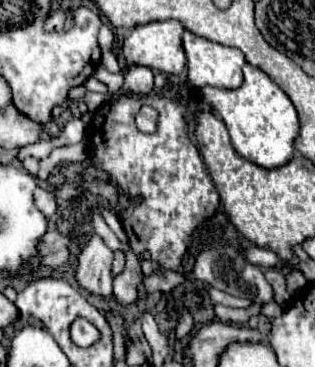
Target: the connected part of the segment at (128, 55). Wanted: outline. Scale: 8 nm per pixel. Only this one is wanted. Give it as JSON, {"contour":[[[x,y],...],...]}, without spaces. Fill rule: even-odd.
{"contour":[[[163,20],[163,22],[149,22],[149,24],[141,24],[141,26],[135,26],[129,30],[129,34],[125,36],[125,42],[123,42],[123,60],[125,60],[125,66],[121,68],[121,72],[117,74],[95,74],[95,78],[99,78],[101,82],[105,82],[109,86],[109,94],[117,94],[121,92],[121,86],[123,86],[123,80],[125,80],[125,74],[127,70],[133,66],[133,64],[143,64],[143,66],[149,66],[153,70],[161,70],[161,72],[167,72],[167,74],[179,74],[185,66],[185,52],[183,52],[183,46],[181,46],[181,34],[183,34],[183,26],[177,22],[177,20]]]}

